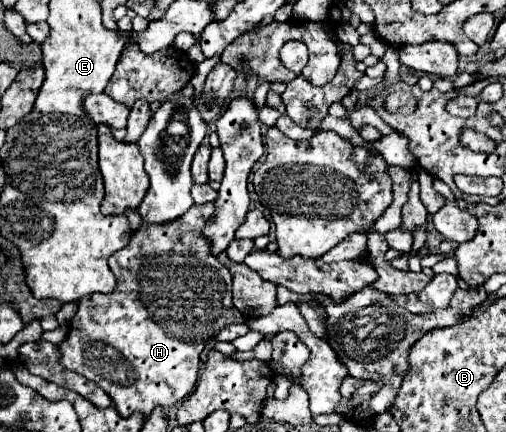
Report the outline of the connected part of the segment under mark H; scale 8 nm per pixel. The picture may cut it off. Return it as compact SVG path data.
M214 203L192 205L182 219L166 227L140 227L130 243L108 259L110 271L116 277L116 289L110 295L94 293L78 301L78 311L70 321L68 335L58 345L58 361L68 371L80 373L100 385L110 395L120 415L130 415L134 411L150 415L154 407L162 407L164 413L168 413L172 405L194 391L200 353L206 341L214 339L226 325L244 323L244 317L232 305L232 275L210 255L210 243L202 239L202 227L212 215Z

